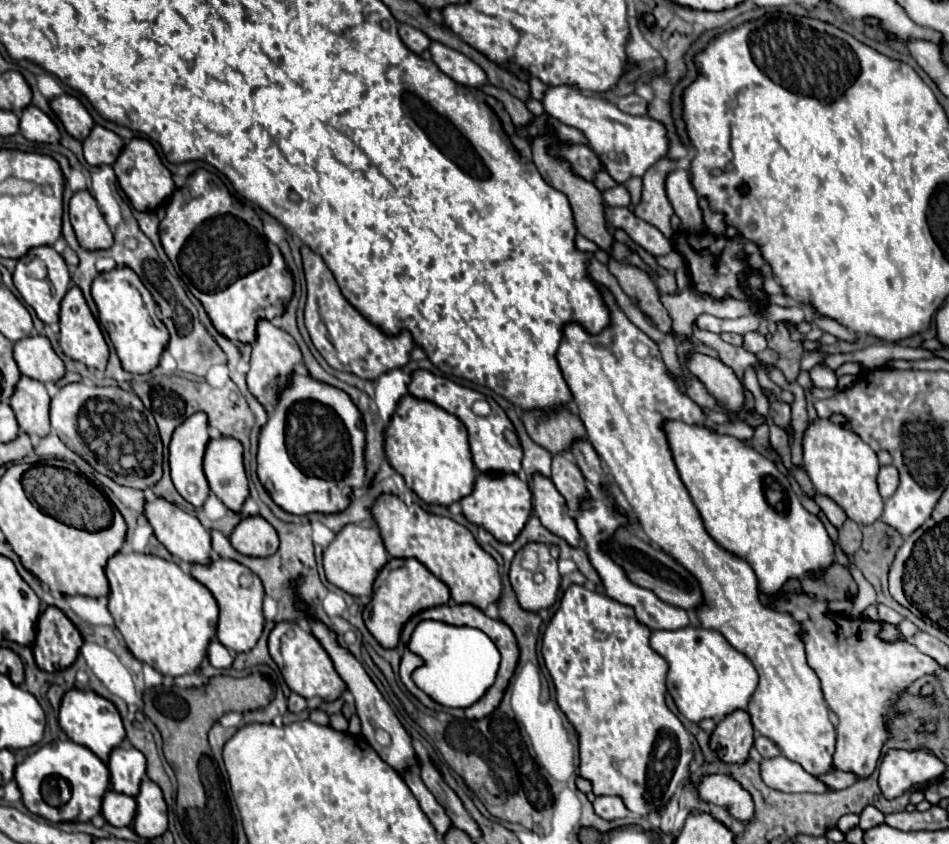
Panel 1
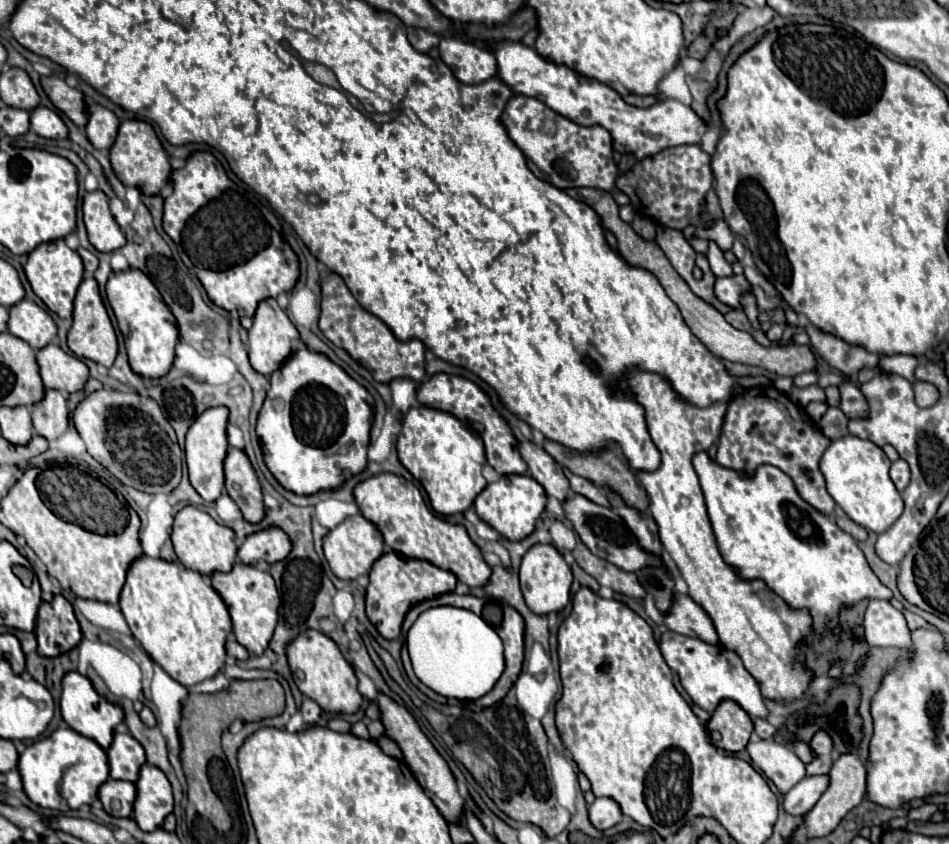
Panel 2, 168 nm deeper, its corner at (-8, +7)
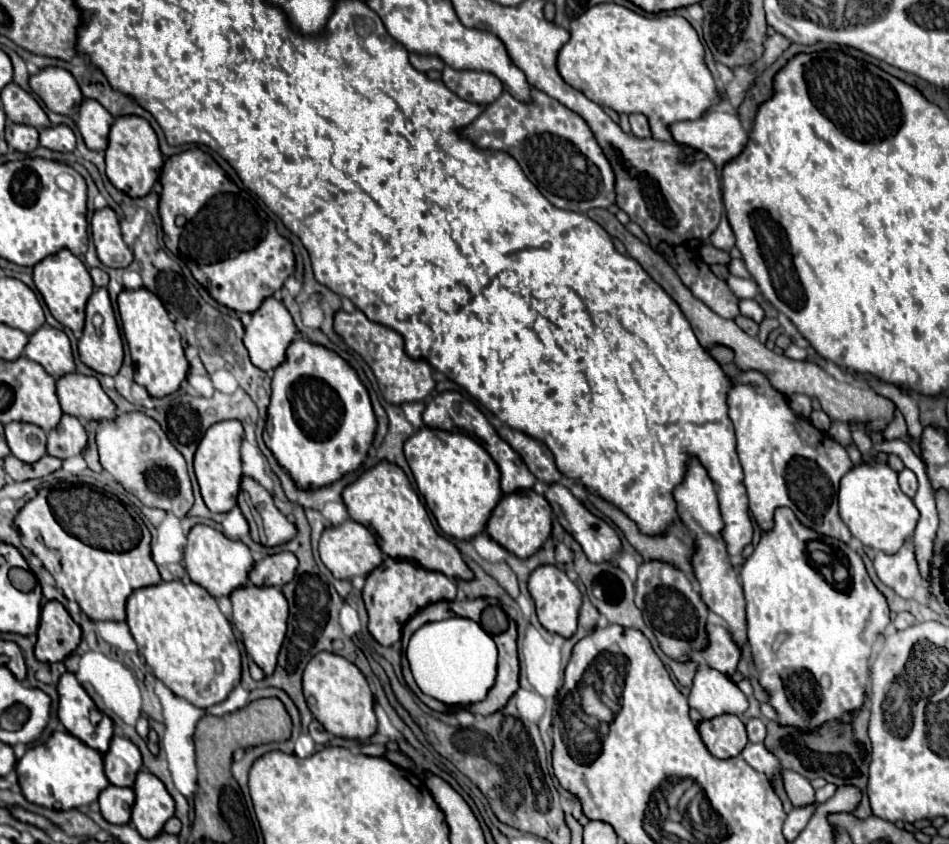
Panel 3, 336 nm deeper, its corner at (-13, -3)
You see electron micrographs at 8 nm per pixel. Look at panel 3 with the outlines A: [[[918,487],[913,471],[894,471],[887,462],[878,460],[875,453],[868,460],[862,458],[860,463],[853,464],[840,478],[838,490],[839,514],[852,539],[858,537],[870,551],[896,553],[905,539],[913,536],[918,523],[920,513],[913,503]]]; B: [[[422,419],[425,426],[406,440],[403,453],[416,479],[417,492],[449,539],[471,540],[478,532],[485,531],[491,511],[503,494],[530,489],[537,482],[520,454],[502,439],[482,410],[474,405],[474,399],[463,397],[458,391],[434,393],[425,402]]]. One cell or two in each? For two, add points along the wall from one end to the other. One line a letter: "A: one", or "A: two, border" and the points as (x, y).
A: two, border (898, 472), (897, 483), (899, 488), (912, 499)
B: two, border (425, 426), (462, 432), (474, 437), (497, 466), (500, 475), (499, 487), (503, 493)

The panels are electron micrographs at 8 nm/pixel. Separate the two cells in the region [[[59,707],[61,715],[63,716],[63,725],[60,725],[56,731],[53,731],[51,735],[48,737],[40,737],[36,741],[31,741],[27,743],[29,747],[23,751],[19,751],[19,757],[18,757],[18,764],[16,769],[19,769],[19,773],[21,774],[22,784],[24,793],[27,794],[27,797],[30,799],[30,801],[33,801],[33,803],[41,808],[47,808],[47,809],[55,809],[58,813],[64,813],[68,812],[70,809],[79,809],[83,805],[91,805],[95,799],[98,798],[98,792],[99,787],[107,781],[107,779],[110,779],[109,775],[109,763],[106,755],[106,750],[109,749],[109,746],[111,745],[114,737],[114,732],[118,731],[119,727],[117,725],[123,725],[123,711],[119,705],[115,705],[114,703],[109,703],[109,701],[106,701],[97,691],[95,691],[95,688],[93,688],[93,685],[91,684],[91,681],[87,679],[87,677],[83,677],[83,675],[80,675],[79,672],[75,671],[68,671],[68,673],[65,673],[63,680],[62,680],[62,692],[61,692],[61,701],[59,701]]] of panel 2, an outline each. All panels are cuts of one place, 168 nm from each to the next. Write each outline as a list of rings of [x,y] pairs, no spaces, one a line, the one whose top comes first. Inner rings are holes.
[[[68,671],[62,680],[61,701],[59,701],[63,725],[70,727],[84,737],[89,737],[96,741],[103,750],[109,749],[114,737],[114,732],[118,731],[117,725],[123,725],[123,711],[119,705],[109,703],[93,688],[91,681],[83,677],[79,672]]]
[[[60,725],[48,737],[42,736],[27,745],[29,747],[25,751],[23,749],[19,751],[16,769],[19,769],[21,774],[24,793],[27,794],[30,801],[41,808],[55,809],[58,813],[64,813],[70,809],[77,810],[83,805],[91,805],[98,798],[99,787],[110,779],[106,750],[103,750],[93,739],[84,737],[66,725]]]

